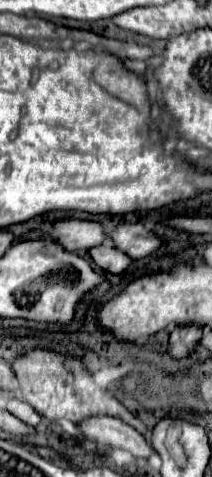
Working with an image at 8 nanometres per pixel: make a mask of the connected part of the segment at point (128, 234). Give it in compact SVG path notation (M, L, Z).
M141 223L115 225L115 229L109 233L109 237L111 237L111 243L119 251L127 253L131 259L147 257L161 245L161 239L153 231L147 231Z

